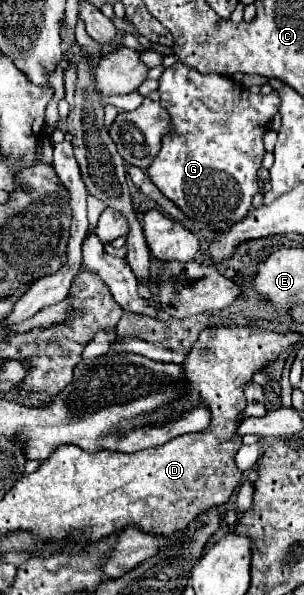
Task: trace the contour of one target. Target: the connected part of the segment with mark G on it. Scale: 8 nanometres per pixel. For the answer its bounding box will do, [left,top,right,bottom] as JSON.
[147,62,279,230]

